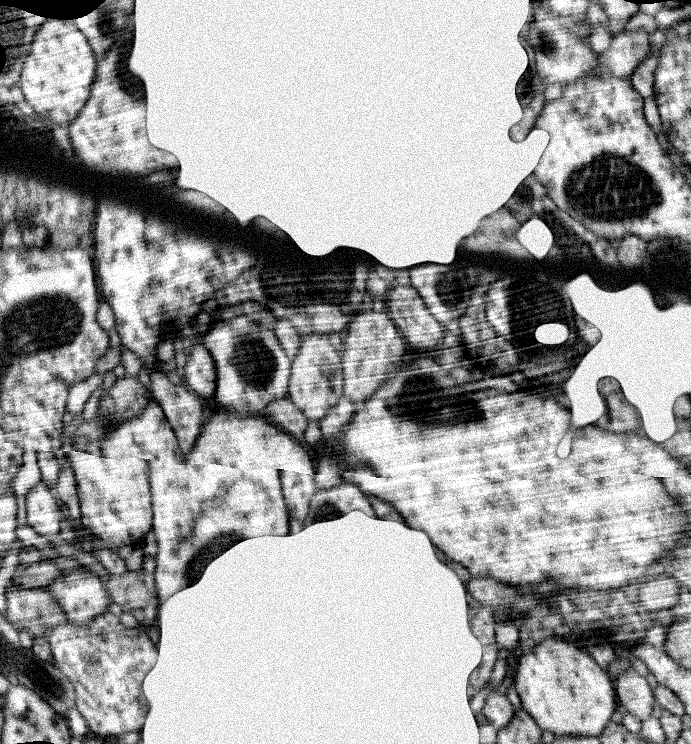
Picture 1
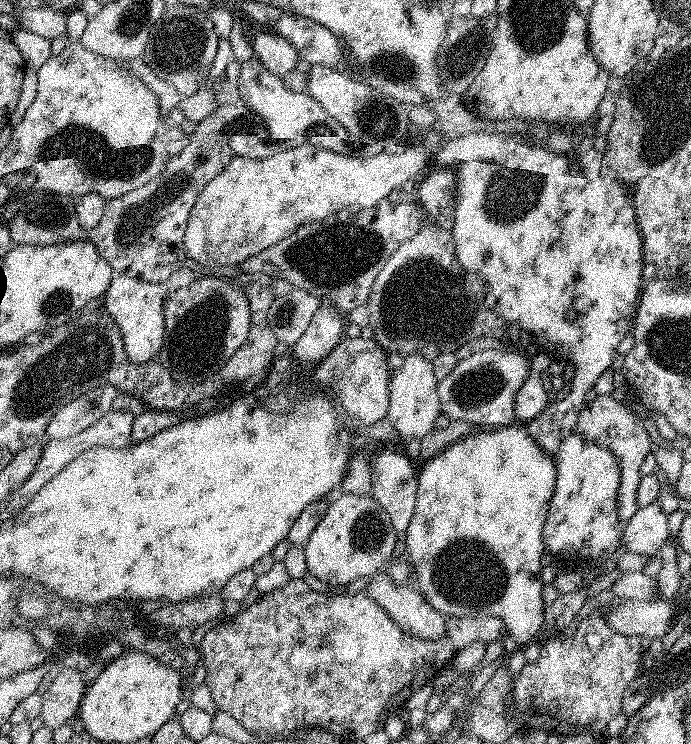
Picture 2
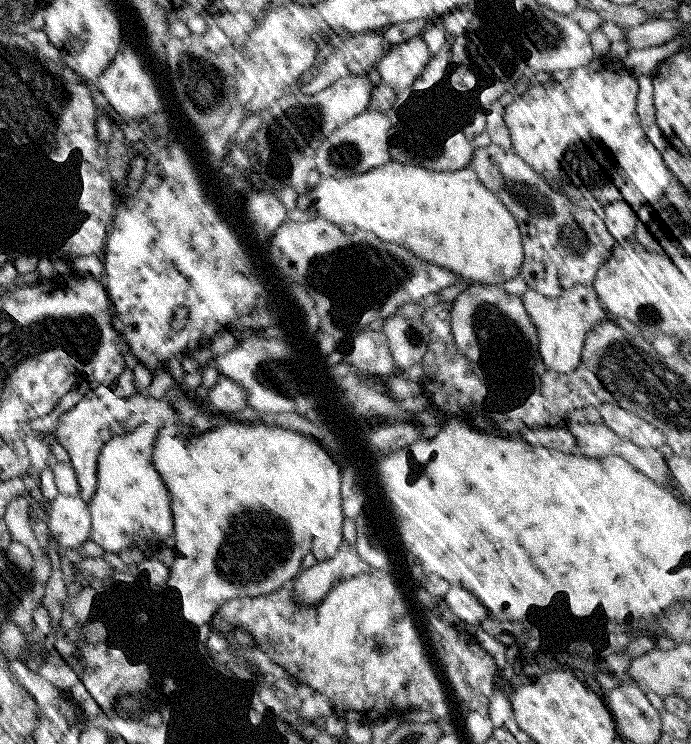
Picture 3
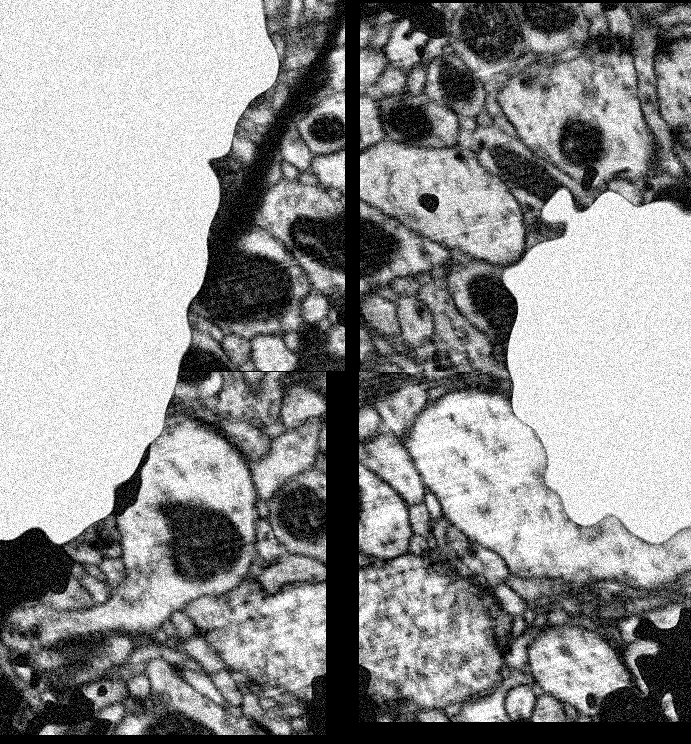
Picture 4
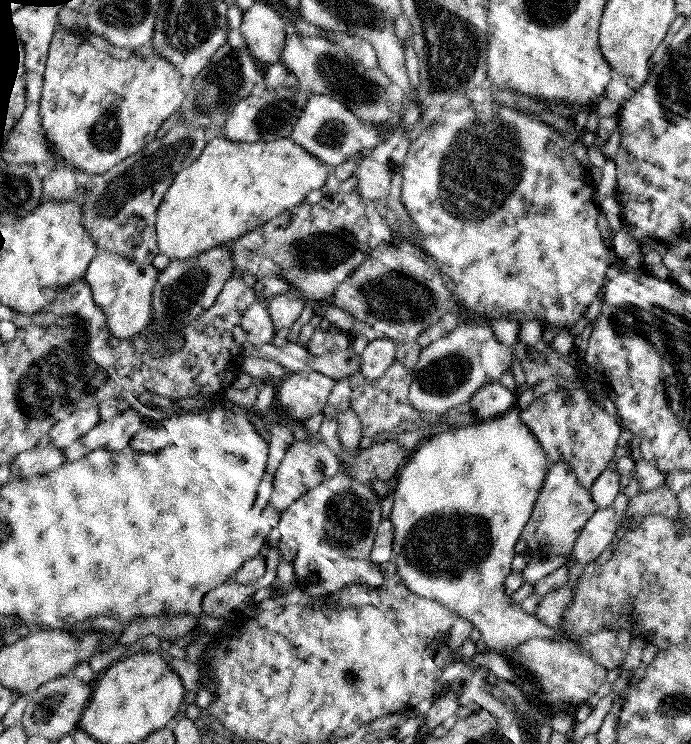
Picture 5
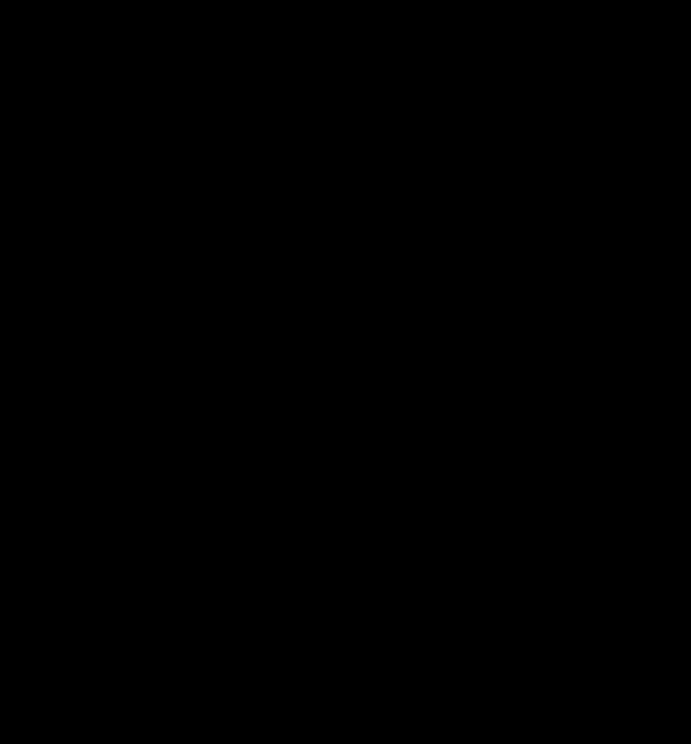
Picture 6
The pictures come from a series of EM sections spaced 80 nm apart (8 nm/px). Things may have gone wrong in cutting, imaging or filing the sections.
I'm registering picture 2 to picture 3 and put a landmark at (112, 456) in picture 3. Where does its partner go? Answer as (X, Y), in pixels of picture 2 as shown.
(602, 472)

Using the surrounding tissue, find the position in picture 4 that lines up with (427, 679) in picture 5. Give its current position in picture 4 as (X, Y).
(241, 654)

